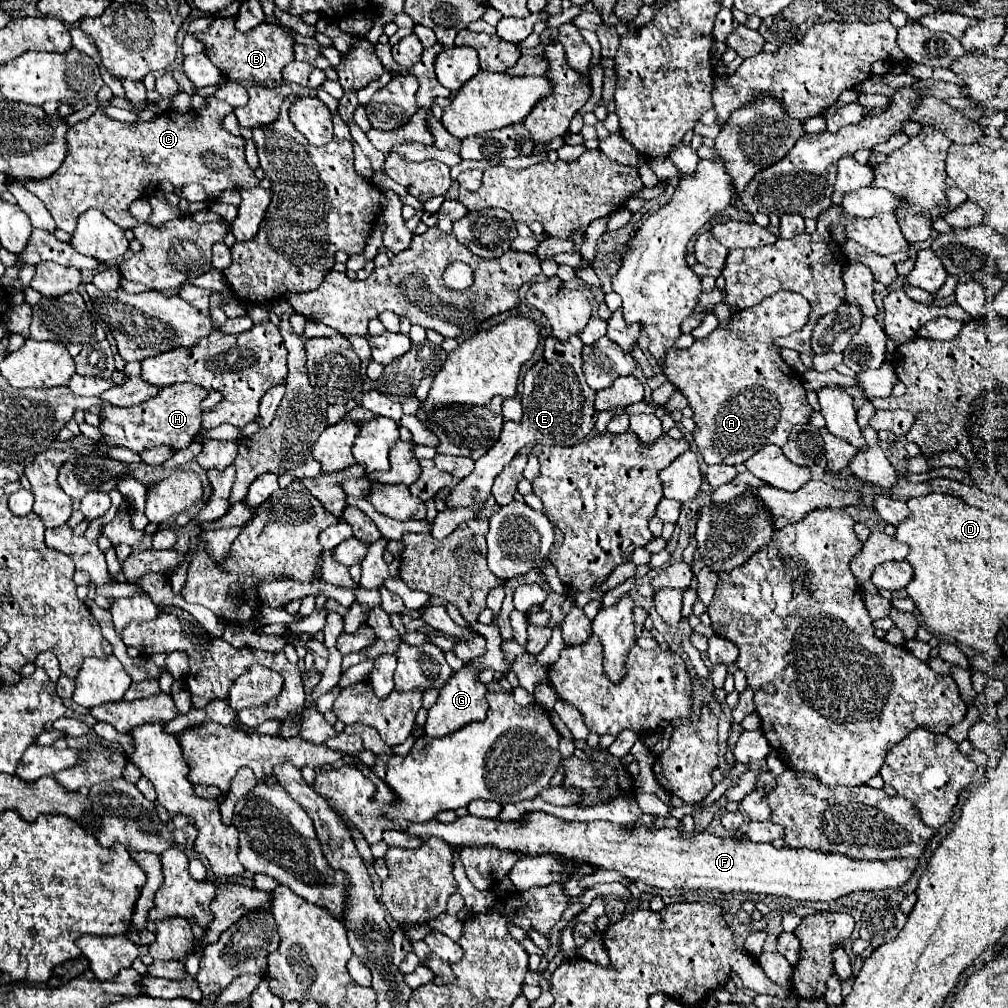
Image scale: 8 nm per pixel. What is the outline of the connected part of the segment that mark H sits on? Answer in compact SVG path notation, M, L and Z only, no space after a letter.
M174 383L170 387L162 387L154 399L144 401L134 407L106 407L100 413L104 439L100 443L120 445L132 449L136 453L158 445L170 445L172 449L184 449L194 441L194 433L200 427L200 403L206 399L208 391L202 391L200 385L194 383Z

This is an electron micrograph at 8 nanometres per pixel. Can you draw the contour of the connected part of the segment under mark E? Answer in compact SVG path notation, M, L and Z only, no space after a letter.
M578 335L570 337L568 343L560 343L556 337L548 337L544 341L542 359L526 373L524 391L522 391L522 421L504 421L500 439L496 445L476 461L476 469L462 479L446 497L448 507L472 507L480 509L484 501L490 497L492 483L496 475L508 465L520 449L532 447L536 443L544 445L572 445L582 441L596 423L594 397L596 391L586 385L584 369L582 369L582 339Z

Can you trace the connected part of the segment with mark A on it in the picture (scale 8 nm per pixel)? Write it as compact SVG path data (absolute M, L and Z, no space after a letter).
M778 291L756 307L738 311L730 317L726 327L716 327L708 337L696 339L692 347L672 347L666 351L660 367L664 375L688 397L694 411L694 421L698 425L694 431L694 441L708 465L740 465L764 445L774 443L782 447L794 425L808 423L812 407L806 401L806 391L798 375L782 361L780 347L776 345L776 337L800 331L808 321L808 313L810 305L802 295Z

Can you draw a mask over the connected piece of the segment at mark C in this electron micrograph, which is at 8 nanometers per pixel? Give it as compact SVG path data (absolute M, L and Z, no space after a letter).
M208 97L208 107L192 109L184 115L166 111L154 121L122 123L106 117L100 109L88 119L76 123L66 133L68 153L58 171L44 181L20 181L40 197L54 217L58 229L72 233L80 213L88 209L102 211L120 227L134 227L128 205L144 197L148 187L168 179L174 187L198 183L206 191L206 201L216 203L228 189L258 187L254 171L244 159L244 139L220 127L220 119L232 111L230 105Z

